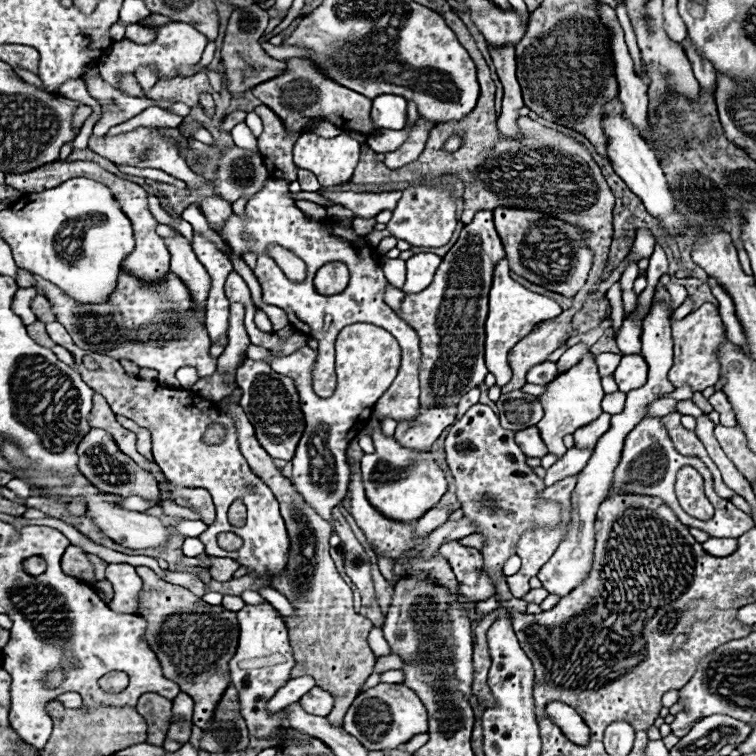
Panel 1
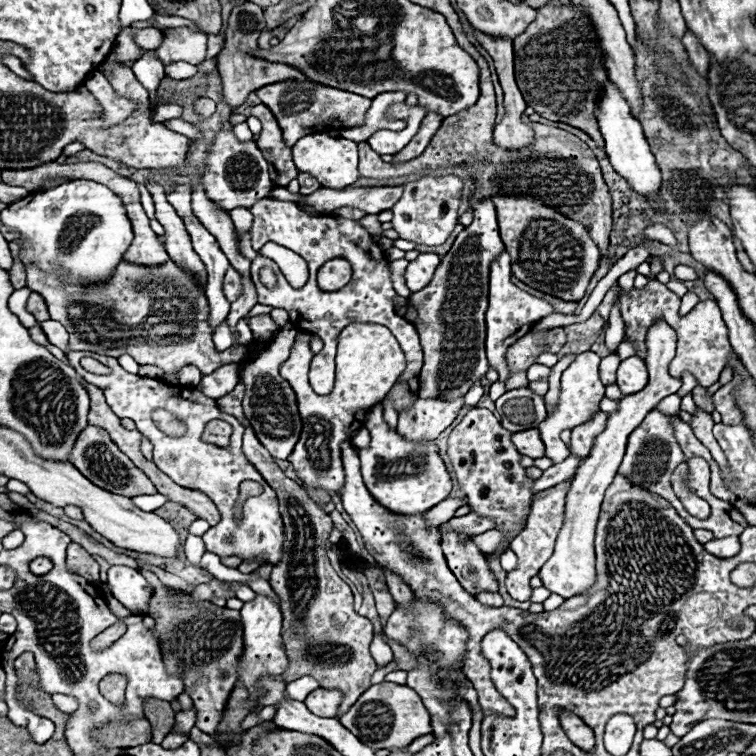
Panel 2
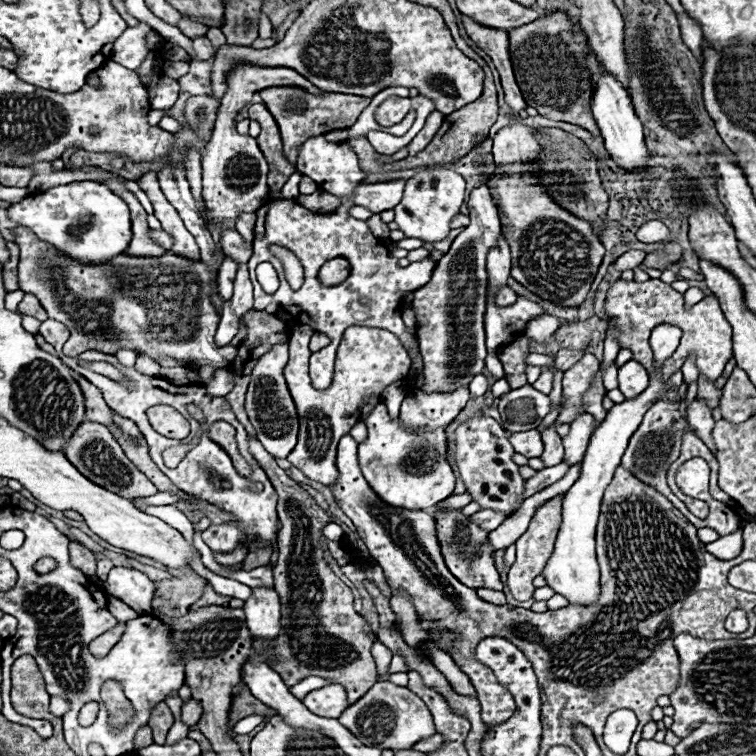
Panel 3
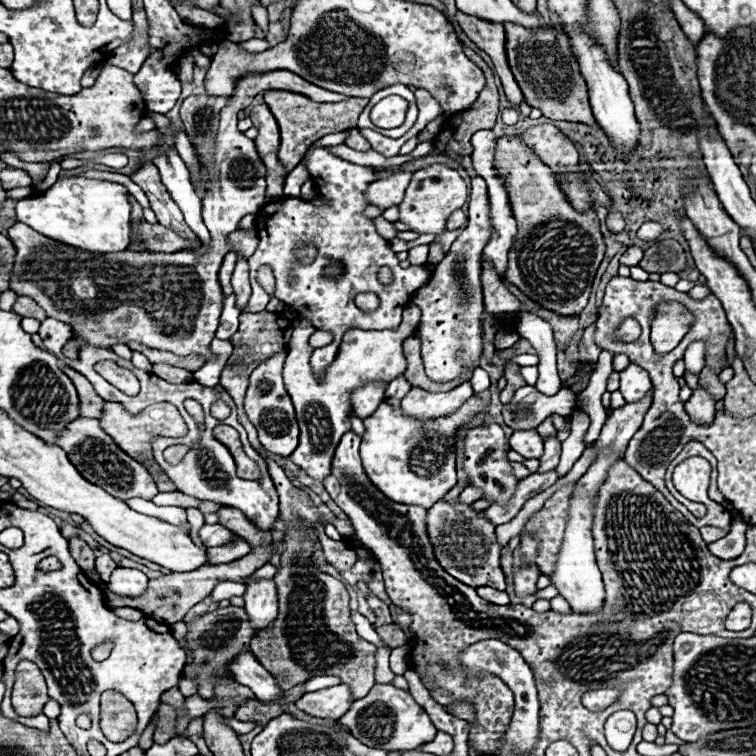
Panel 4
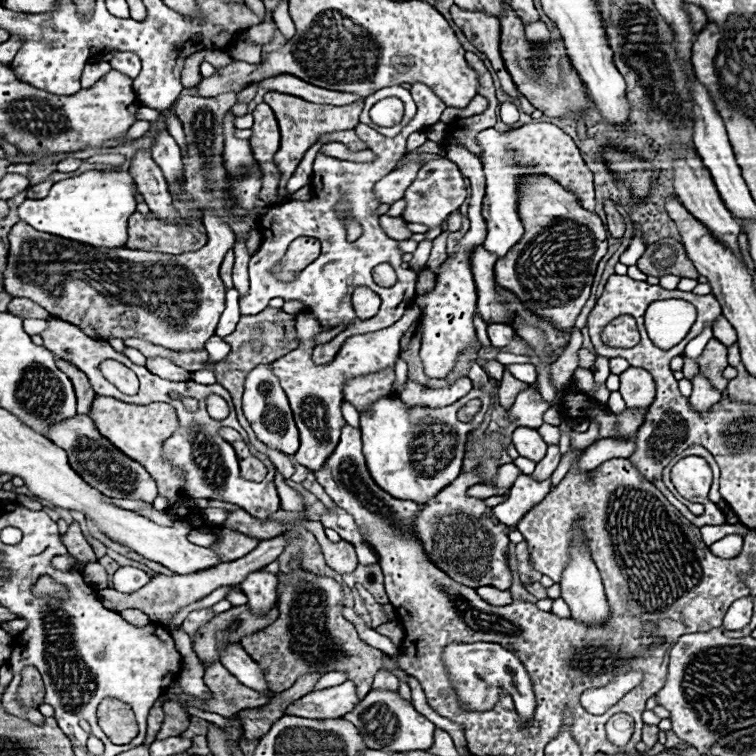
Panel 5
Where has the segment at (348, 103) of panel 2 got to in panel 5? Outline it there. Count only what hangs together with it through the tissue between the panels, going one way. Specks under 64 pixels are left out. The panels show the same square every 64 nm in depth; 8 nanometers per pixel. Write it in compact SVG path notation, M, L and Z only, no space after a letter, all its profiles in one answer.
M270 90L264 96L264 102L274 110L278 126L280 126L280 134L282 134L282 142L280 142L280 150L274 156L276 166L280 168L280 184L278 184L278 198L274 200L274 204L284 204L288 202L290 194L286 190L286 184L290 180L290 176L296 172L298 164L302 162L306 150L310 146L316 144L320 134L328 134L328 132L338 132L338 130L348 130L354 128L358 124L358 116L362 112L364 102L356 102L356 104L348 104L348 106L330 106L330 104L312 104L306 102L298 96L292 94L284 94L284 92L276 92Z

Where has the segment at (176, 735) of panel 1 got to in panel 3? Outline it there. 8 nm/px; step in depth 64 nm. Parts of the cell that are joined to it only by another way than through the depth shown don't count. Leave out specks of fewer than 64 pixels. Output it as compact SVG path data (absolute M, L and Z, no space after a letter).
M191 698L182 706L181 720L188 727L191 727L198 723L202 712L200 703Z

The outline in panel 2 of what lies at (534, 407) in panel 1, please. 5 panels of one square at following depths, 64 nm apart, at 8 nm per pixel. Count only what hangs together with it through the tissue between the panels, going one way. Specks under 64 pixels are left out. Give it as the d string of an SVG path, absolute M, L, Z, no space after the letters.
M530 388L508 390L496 400L500 412L500 422L510 432L522 432L528 428L538 428L546 418L544 396L534 394Z

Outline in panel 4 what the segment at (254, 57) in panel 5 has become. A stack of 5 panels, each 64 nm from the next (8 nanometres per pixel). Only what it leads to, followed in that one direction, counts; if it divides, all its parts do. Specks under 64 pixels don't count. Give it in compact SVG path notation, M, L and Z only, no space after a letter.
M253 38L246 42L238 44L241 49L244 49L250 53L263 52L269 48L269 43L266 39Z

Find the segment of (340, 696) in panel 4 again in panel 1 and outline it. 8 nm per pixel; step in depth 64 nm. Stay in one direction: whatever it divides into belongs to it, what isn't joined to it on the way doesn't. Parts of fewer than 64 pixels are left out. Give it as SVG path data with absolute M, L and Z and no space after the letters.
M314 686L306 696L302 696L300 704L306 712L312 712L316 716L328 716L332 712L332 706L334 706L334 696L326 690Z

